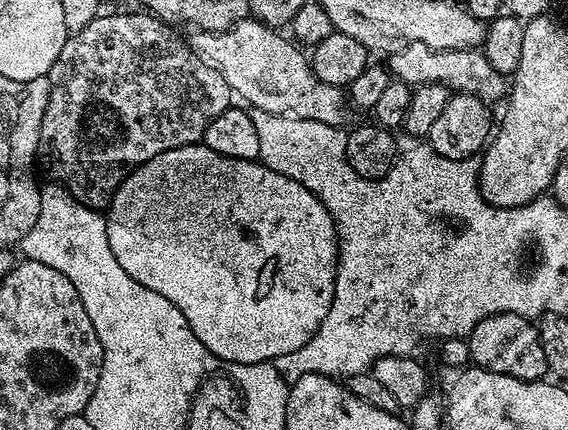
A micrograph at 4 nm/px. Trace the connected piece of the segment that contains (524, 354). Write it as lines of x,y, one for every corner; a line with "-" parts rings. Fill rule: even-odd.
491,314
469,332
466,341
469,359
481,370
514,376
527,382
539,382
549,373
546,352
542,352
540,332
537,323
531,318
517,314

